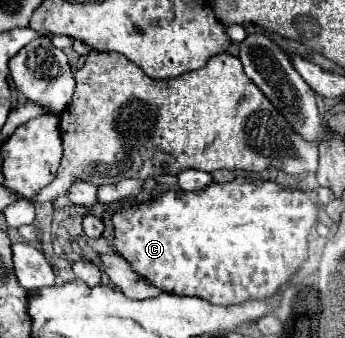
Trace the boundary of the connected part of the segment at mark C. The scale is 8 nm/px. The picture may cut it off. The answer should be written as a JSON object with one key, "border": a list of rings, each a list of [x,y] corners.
{"border":[[[237,178],[195,192],[163,192],[147,204],[113,214],[115,250],[135,272],[163,292],[197,296],[211,304],[233,306],[249,300],[271,298],[281,286],[291,282],[307,262],[307,238],[317,224],[317,218],[319,206],[307,196],[307,192],[271,180]]]}

